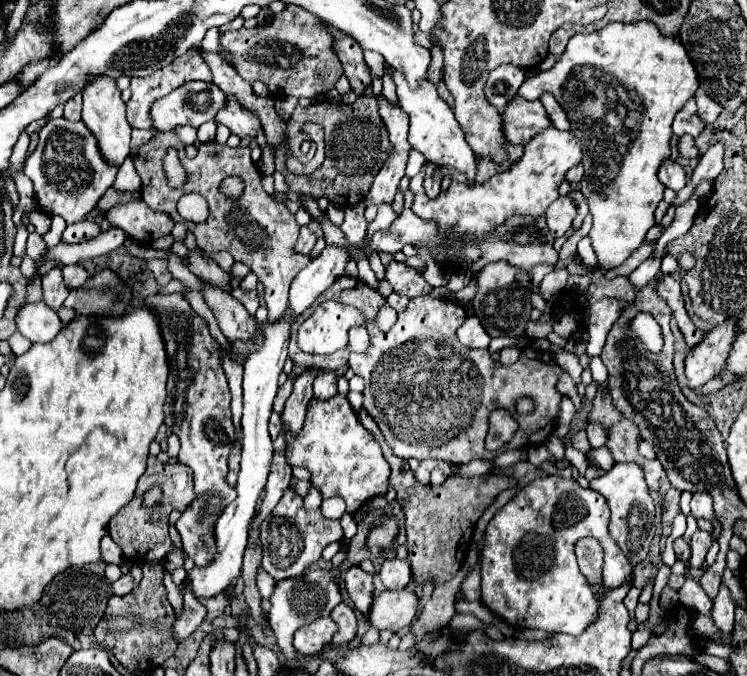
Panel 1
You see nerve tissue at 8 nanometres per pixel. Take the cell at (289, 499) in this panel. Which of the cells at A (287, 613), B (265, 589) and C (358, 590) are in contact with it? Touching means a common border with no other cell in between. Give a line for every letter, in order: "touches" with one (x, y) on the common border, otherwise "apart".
A: touches (295, 576)
B: touches (268, 573)
C: apart

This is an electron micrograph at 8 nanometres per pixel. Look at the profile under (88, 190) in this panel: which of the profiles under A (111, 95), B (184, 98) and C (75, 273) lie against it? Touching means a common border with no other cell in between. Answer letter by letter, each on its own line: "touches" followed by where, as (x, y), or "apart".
A: touches (97, 145)
B: apart
C: apart

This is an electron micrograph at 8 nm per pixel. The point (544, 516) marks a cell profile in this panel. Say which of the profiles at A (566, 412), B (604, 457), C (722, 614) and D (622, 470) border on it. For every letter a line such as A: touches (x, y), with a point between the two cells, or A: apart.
A: apart
B: apart
C: apart
D: touches (608, 527)

